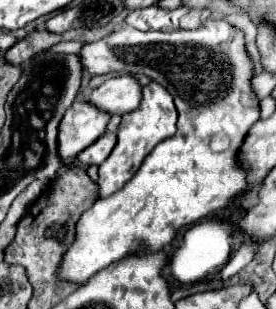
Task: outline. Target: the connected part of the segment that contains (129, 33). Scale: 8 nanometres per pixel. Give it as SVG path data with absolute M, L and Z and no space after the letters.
M209 18L195 30L175 30L175 32L141 32L131 26L85 44L79 50L81 66L91 76L109 72L129 72L147 74L149 78L163 84L177 106L179 122L177 132L157 144L151 154L143 160L135 176L115 194L99 198L87 212L83 212L77 222L77 240L67 250L61 262L59 276L77 284L85 284L95 272L107 268L111 262L125 258L137 250L161 250L171 246L179 228L195 224L201 218L213 214L213 210L223 210L227 204L247 196L247 170L239 162L239 150L247 138L249 128L259 120L259 100L253 94L251 80L255 76L253 62L245 50L245 34L231 26L225 18Z

